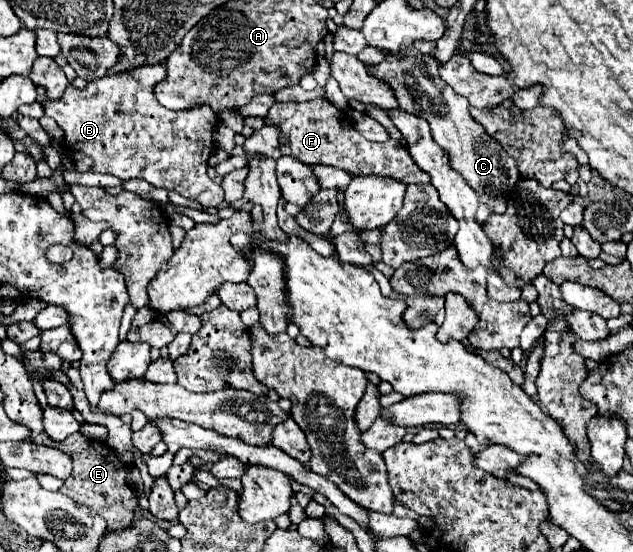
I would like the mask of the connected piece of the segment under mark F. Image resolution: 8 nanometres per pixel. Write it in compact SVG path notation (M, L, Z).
M313 99L307 103L275 103L265 117L267 125L281 129L281 153L299 159L301 163L323 163L347 171L349 175L381 175L403 183L429 183L429 173L421 173L409 151L395 139L387 143L373 143L361 137L353 125L339 121L339 111L327 99Z

